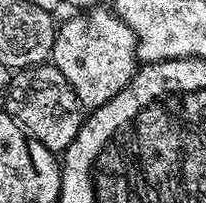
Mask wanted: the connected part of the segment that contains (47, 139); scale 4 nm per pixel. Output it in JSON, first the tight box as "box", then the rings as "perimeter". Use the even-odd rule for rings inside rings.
{"box":[21,64,85,152],"perimeter":[[[44,64],[38,68],[22,71],[23,118],[21,125],[31,137],[52,152],[66,151],[67,146],[79,134],[85,121],[84,107],[79,104],[75,90],[54,65]]]}

